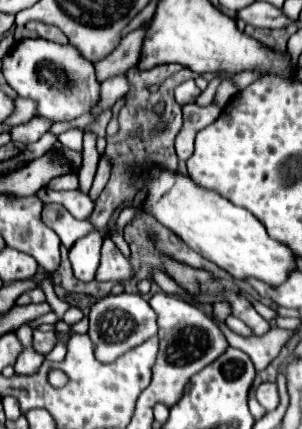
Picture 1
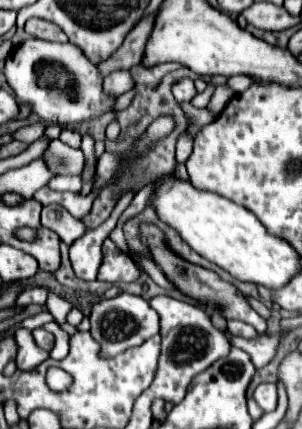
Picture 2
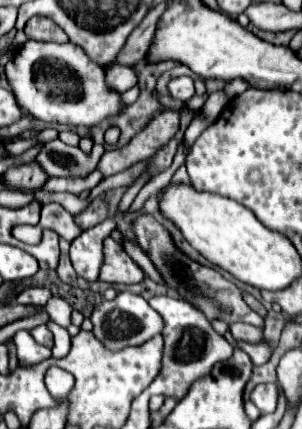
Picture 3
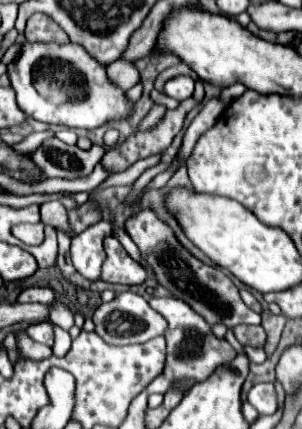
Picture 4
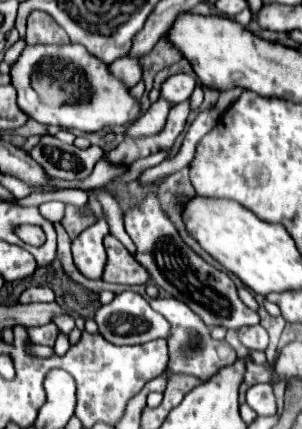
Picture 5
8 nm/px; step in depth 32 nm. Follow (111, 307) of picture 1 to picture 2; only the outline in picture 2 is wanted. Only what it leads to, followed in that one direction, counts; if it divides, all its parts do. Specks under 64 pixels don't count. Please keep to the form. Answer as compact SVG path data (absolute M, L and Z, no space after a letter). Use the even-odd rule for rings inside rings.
M120 292L112 300L102 300L94 304L90 322L92 322L90 334L102 346L104 356L116 356L116 352L124 352L126 348L140 346L142 342L146 342L148 338L160 332L160 316L156 314L156 310L152 310L142 296L128 294L128 292Z

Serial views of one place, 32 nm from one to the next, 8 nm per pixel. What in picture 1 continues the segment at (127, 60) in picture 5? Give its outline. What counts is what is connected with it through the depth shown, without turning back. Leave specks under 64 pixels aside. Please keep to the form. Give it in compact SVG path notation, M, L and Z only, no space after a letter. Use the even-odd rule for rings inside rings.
M118 74L118 76L112 76L108 80L102 82L102 92L100 92L100 110L108 110L114 106L116 98L124 96L128 92L128 78L126 74Z

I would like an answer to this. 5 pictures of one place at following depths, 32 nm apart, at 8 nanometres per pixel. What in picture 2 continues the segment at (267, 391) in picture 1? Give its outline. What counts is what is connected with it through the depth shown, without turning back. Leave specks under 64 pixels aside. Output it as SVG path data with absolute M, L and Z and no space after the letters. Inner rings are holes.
M260 384L252 398L256 400L256 404L264 410L264 412L272 412L276 408L276 400L278 400L278 394L276 394L276 384Z

